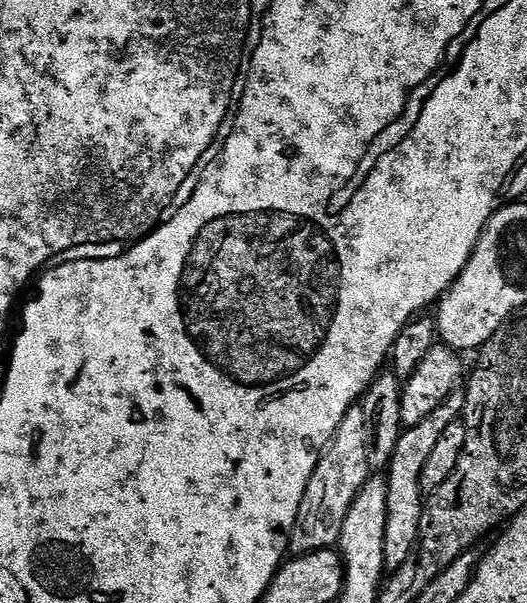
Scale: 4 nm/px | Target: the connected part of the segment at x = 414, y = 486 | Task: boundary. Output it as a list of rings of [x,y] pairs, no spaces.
[[[449,400],[435,408],[430,416],[422,420],[416,427],[405,429],[396,444],[395,453],[390,458],[392,467],[388,470],[388,512],[386,512],[386,560],[388,572],[400,571],[404,562],[411,559],[420,532],[420,517],[422,515],[422,493],[420,477],[423,465],[431,450],[438,444],[439,438],[446,431],[446,426],[457,421],[461,413],[461,403]]]

